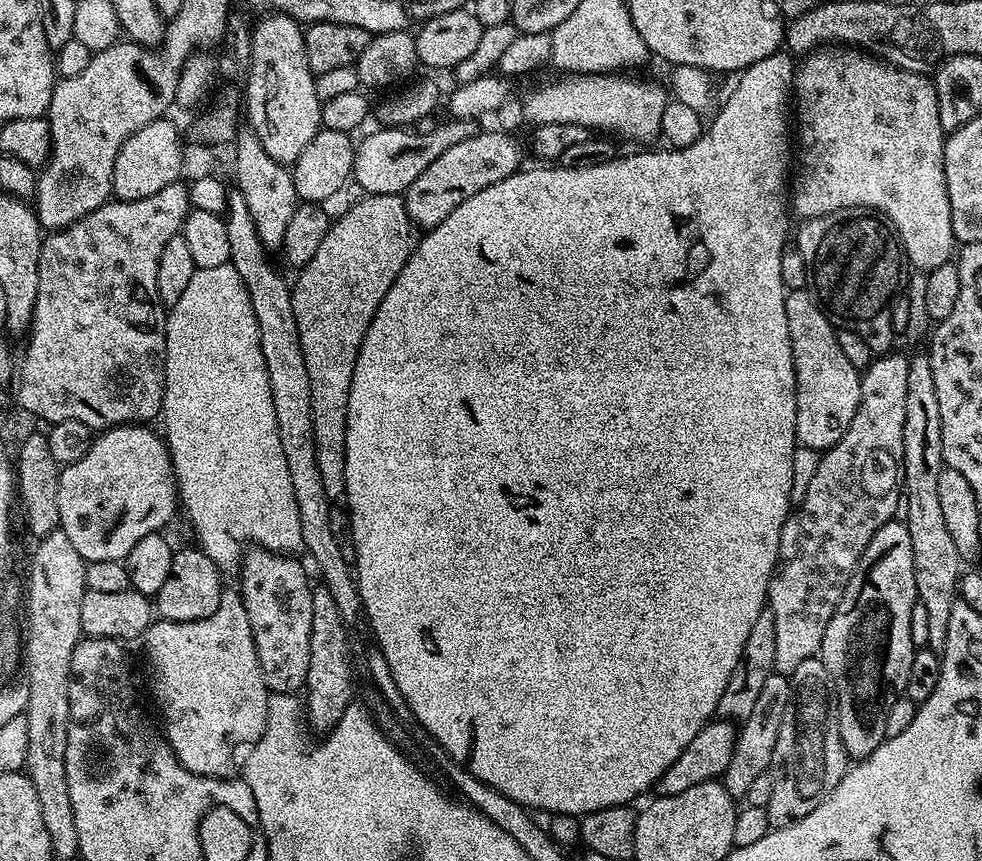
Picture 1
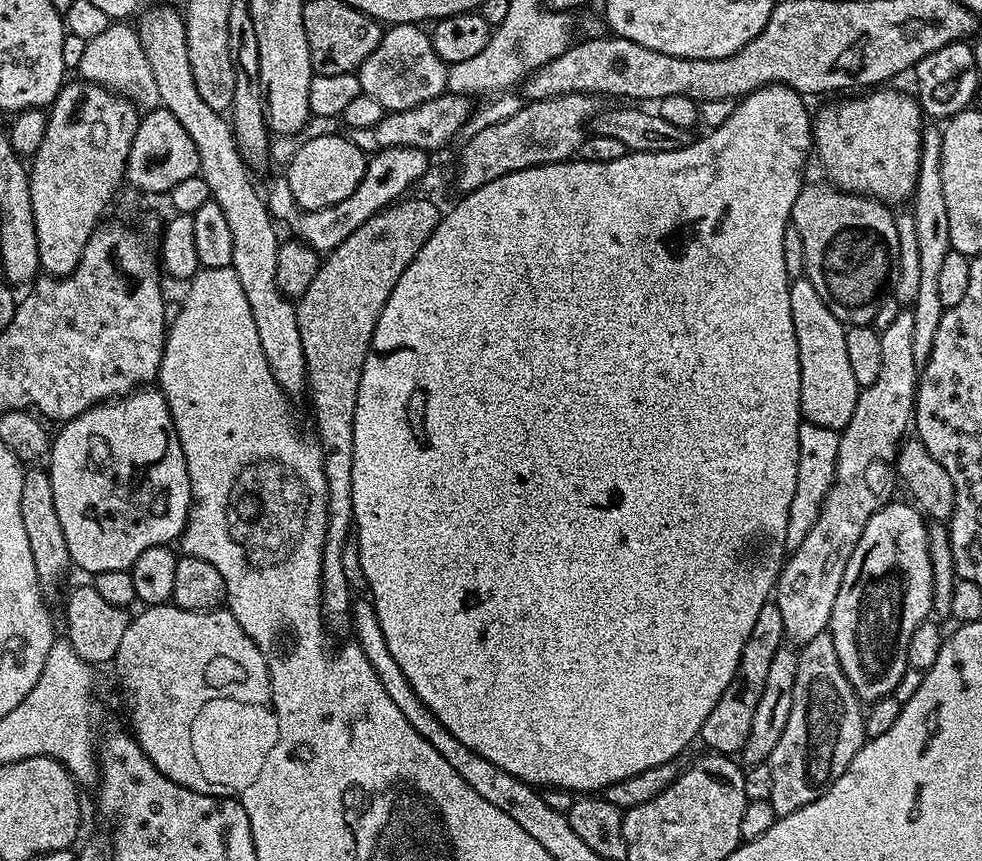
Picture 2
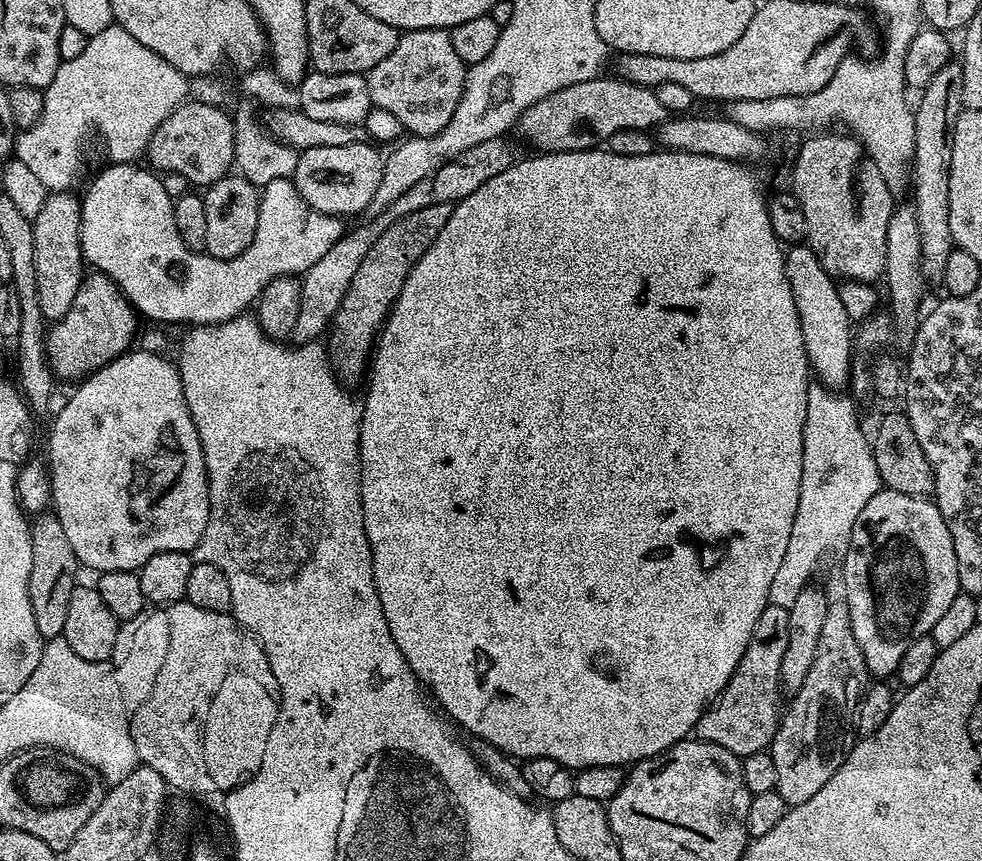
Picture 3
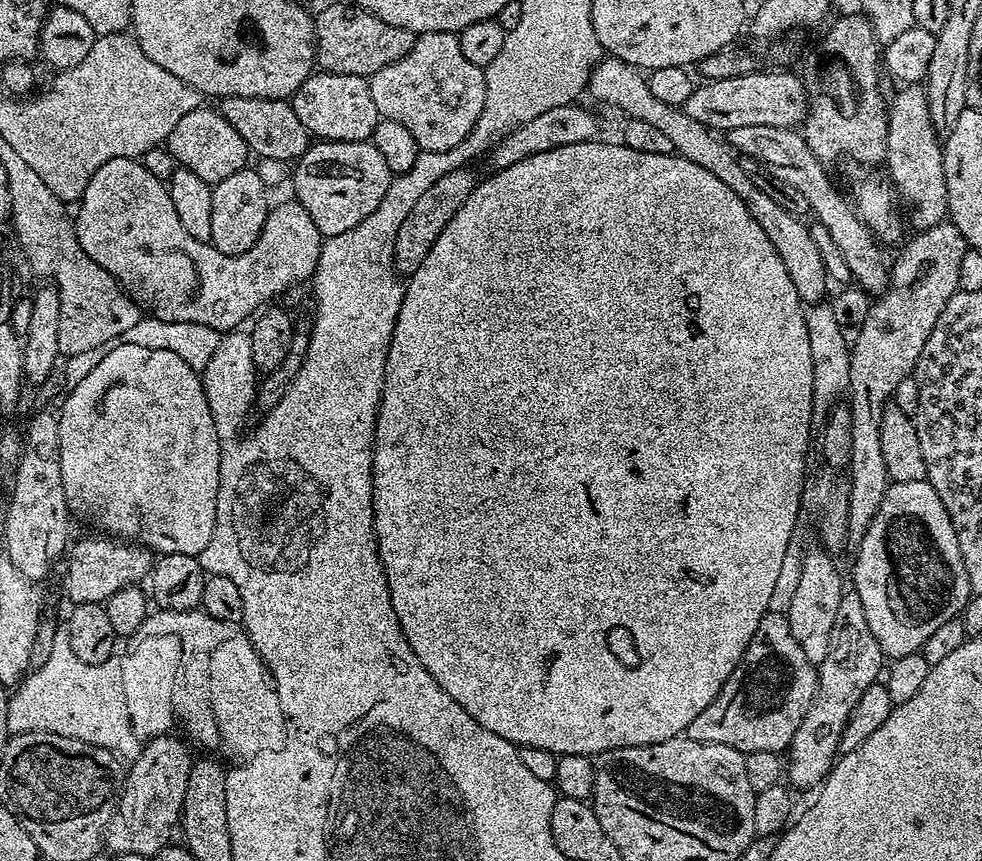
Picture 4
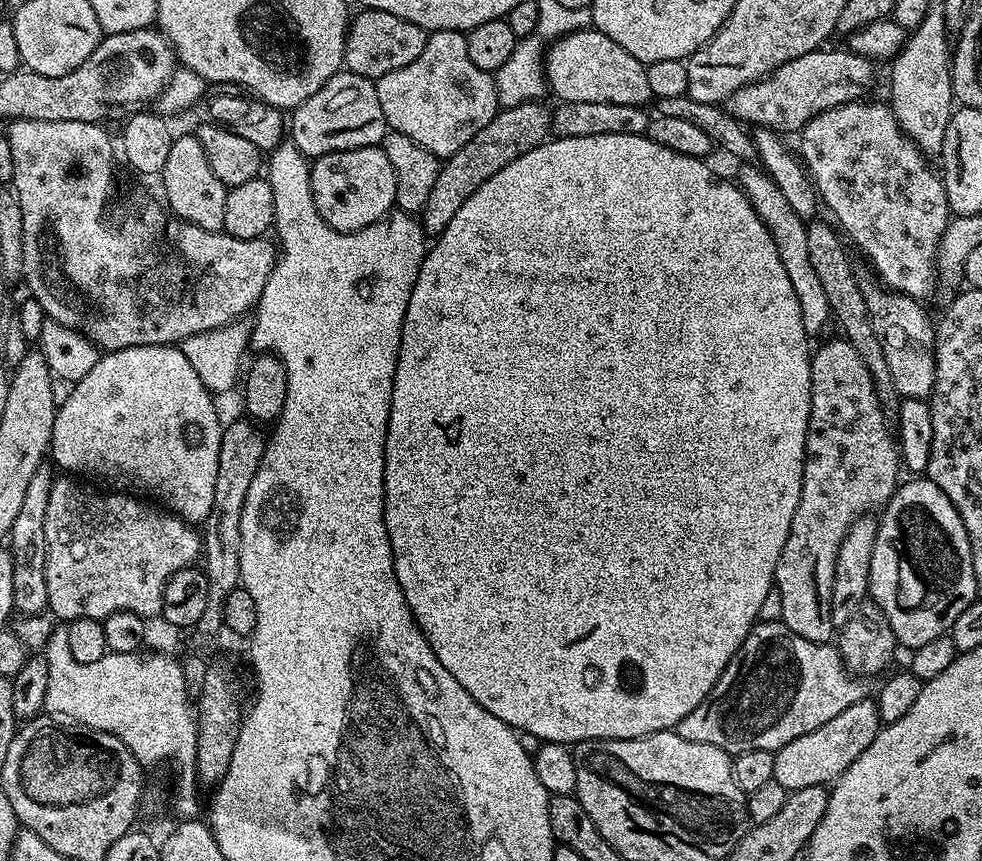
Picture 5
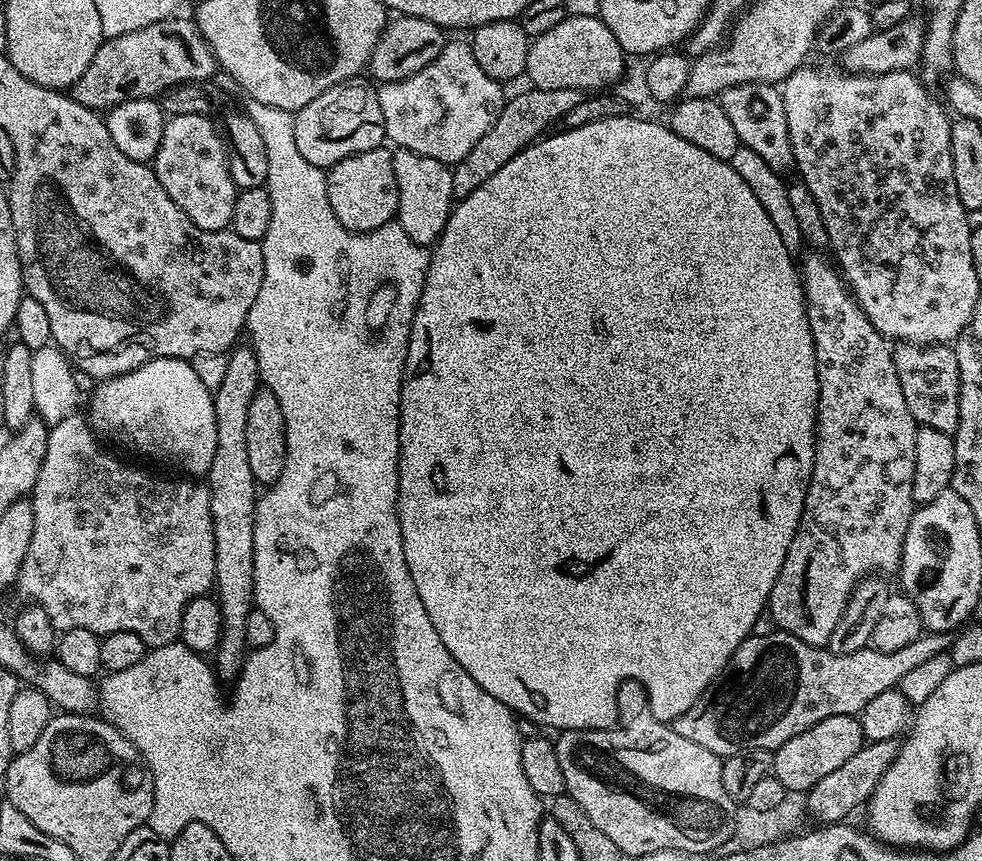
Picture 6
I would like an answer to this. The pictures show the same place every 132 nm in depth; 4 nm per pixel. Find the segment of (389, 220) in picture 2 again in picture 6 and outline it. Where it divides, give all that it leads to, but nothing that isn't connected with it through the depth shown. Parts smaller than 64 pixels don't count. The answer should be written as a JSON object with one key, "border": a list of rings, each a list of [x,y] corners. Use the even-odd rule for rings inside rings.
{"border":[[[529,87],[528,92],[520,92],[516,97],[505,99],[504,109],[500,112],[499,118],[494,122],[494,126],[482,138],[478,138],[474,150],[466,154],[452,168],[452,194],[453,197],[463,198],[478,190],[486,178],[498,174],[514,154],[518,154],[523,148],[530,144],[535,144],[549,131],[548,128],[559,125],[564,115],[568,114],[578,102],[584,100],[585,93],[578,90],[542,90],[541,88]]]}

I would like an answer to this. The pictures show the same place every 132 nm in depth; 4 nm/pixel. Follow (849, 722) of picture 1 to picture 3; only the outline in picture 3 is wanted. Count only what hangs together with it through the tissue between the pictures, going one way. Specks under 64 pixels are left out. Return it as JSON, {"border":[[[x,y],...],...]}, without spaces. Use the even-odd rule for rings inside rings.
{"border":[[[884,488],[874,494],[870,502],[863,507],[858,520],[854,522],[848,551],[842,556],[842,561],[844,561],[844,593],[842,593],[842,599],[850,610],[850,626],[854,626],[854,642],[858,642],[858,650],[862,650],[862,658],[873,677],[891,677],[898,670],[898,662],[902,662],[902,654],[906,654],[910,642],[929,635],[934,622],[938,622],[938,618],[942,618],[944,611],[950,607],[950,602],[954,602],[954,598],[961,595],[962,589],[958,582],[958,558],[954,558],[954,542],[950,538],[950,530],[946,530],[946,522],[938,510],[938,506],[931,499],[923,496],[911,496],[910,494],[898,494],[894,490]]]}

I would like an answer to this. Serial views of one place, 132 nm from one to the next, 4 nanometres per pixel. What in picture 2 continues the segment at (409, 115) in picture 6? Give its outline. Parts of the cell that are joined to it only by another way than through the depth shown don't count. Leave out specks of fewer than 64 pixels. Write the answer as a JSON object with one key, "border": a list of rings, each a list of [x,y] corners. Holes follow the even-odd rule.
{"border":[[[393,24],[381,35],[378,50],[358,70],[361,93],[375,98],[385,113],[410,110],[443,96],[448,87],[449,65],[438,58],[431,35],[420,24]]]}

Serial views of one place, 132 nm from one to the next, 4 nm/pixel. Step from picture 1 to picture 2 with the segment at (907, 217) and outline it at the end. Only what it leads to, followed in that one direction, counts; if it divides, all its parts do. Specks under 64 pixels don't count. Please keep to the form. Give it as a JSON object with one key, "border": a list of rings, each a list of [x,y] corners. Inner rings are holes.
{"border":[[[872,90],[867,94],[856,94],[853,100],[840,100],[837,104],[828,104],[820,113],[815,113],[812,125],[812,143],[814,145],[814,156],[820,159],[820,164],[824,167],[827,183],[837,187],[842,192],[854,192],[862,196],[872,196],[876,200],[882,200],[889,206],[897,206],[903,202],[911,201],[912,192],[916,189],[916,179],[918,178],[918,166],[920,165],[920,155],[922,154],[922,134],[926,127],[926,117],[920,111],[920,102],[915,95],[904,92],[884,92],[888,90]]]}

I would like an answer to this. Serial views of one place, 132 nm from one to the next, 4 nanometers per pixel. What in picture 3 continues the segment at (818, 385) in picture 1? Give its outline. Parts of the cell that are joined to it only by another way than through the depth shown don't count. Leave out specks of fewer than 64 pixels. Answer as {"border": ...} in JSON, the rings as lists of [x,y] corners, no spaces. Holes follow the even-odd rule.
{"border":[[[801,242],[789,247],[784,254],[784,269],[790,282],[790,294],[794,294],[794,306],[798,310],[798,322],[802,326],[808,363],[815,379],[824,387],[844,390],[849,387],[854,371],[854,324],[839,297],[837,281],[818,262],[814,250]]]}

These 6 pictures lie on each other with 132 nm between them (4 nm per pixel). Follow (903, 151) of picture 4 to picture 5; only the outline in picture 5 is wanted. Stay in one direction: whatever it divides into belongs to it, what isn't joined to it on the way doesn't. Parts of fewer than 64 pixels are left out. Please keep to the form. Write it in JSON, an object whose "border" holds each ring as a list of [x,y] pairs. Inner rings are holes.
{"border":[[[940,6],[929,7],[917,28],[907,33],[904,49],[891,61],[892,67],[892,100],[890,107],[894,118],[900,123],[900,129],[919,146],[921,152],[929,158],[940,156],[946,138],[946,126],[954,111],[952,95],[952,57],[950,53],[950,29],[944,21],[944,9]]]}

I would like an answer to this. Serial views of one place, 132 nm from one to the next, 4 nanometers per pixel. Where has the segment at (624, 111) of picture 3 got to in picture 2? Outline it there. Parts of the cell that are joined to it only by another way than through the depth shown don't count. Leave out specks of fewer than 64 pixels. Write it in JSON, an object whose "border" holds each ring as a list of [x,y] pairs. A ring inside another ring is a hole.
{"border":[[[586,93],[551,96],[545,100],[529,100],[517,107],[505,120],[499,120],[494,126],[486,126],[486,130],[471,133],[460,152],[460,173],[456,176],[456,184],[461,193],[478,190],[478,186],[486,186],[486,182],[494,182],[494,178],[502,178],[502,174],[514,174],[514,170],[526,170],[543,164],[560,164],[576,156],[576,151],[584,141],[586,129],[601,111],[601,101]]]}

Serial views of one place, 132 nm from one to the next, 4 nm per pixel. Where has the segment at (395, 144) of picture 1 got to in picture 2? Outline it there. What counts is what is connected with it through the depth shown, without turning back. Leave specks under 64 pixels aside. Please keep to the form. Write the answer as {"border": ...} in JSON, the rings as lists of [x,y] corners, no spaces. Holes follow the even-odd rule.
{"border":[[[398,146],[397,148],[381,148],[379,152],[373,152],[368,156],[366,174],[362,174],[362,182],[358,182],[358,190],[350,194],[350,198],[342,198],[334,206],[319,208],[316,212],[301,211],[296,220],[295,235],[303,243],[310,245],[312,249],[321,254],[333,252],[362,222],[374,218],[376,212],[387,208],[389,204],[396,203],[405,195],[408,187],[419,185],[420,179],[430,167],[429,153],[417,148]]]}

